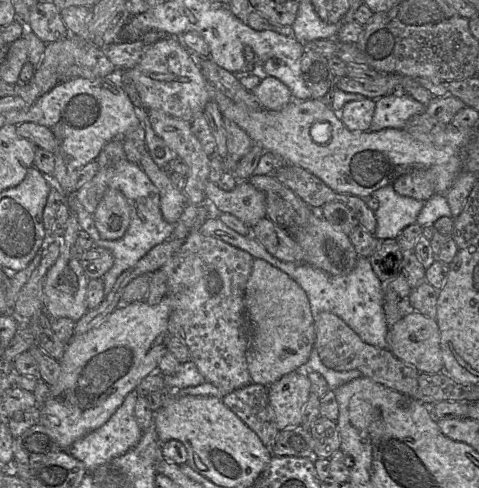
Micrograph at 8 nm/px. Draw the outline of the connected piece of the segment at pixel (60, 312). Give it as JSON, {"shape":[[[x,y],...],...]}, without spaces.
{"shape":[[[69,210],[65,233],[60,240],[60,254],[54,265],[48,270],[44,283],[44,311],[51,319],[69,318],[77,322],[88,312],[86,293],[89,278],[80,262],[72,256],[72,248],[77,243],[81,230],[75,213]]]}

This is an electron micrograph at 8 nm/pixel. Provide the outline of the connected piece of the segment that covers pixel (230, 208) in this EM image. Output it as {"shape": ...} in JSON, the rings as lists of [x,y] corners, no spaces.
{"shape":[[[248,180],[238,181],[231,191],[220,189],[216,183],[207,182],[205,201],[215,214],[229,213],[249,228],[266,217],[266,198]]]}

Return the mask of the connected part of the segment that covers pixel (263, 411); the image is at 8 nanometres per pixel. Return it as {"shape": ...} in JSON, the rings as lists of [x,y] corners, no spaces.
{"shape":[[[251,383],[226,394],[222,401],[258,435],[272,454],[279,430],[269,402],[268,387]]]}

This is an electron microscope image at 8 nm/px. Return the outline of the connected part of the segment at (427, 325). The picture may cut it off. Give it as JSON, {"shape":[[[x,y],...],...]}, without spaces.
{"shape":[[[416,311],[405,314],[389,327],[386,342],[387,349],[395,357],[414,366],[420,373],[444,372],[436,320]]]}

